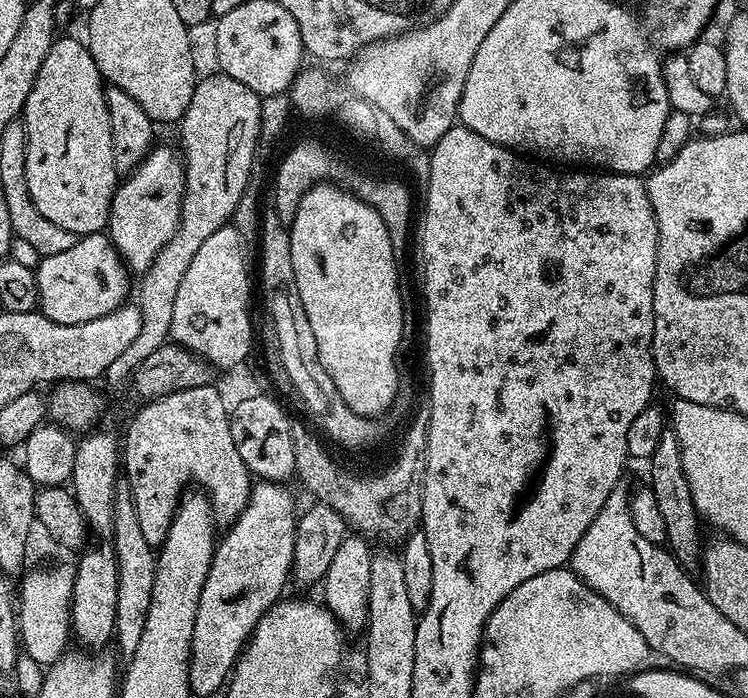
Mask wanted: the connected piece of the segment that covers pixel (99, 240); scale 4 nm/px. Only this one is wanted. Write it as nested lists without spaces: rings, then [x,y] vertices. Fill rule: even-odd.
[[[104,232],[79,237],[74,242],[74,246],[66,250],[66,254],[41,256],[40,265],[34,271],[40,295],[38,311],[59,324],[77,324],[78,322],[90,322],[94,318],[102,318],[102,314],[110,314],[115,308],[121,307],[127,301],[124,299],[127,296],[129,299],[130,296],[130,288],[128,292],[129,269],[120,257],[120,251],[114,247],[112,240]]]

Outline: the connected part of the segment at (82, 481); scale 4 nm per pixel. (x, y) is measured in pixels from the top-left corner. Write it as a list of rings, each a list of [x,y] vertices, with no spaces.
[[[92,430],[79,437],[74,454],[74,468],[70,479],[70,491],[84,516],[84,523],[104,538],[112,535],[112,508],[122,466],[122,448],[118,436],[112,432]]]

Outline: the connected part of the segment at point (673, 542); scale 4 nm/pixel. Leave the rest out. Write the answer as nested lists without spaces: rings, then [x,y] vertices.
[[[671,426],[665,427],[658,446],[646,461],[648,467],[647,487],[651,488],[654,499],[658,502],[658,510],[666,521],[666,544],[676,561],[686,570],[699,565],[702,560],[702,539],[700,528],[696,525],[698,513],[694,506],[694,498],[690,494],[690,484],[686,482],[686,474],[682,470],[682,452],[678,446],[676,431]]]

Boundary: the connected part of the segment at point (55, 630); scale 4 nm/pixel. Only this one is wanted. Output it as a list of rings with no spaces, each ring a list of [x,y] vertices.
[[[36,568],[33,572],[25,571],[23,578],[20,598],[18,594],[18,640],[30,658],[47,666],[69,647],[72,572],[64,568]]]

